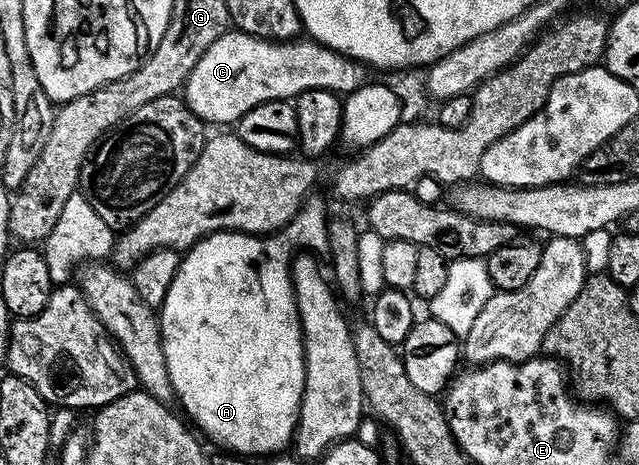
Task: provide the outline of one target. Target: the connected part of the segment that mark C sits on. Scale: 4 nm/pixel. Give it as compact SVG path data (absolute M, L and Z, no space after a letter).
M231 29L225 31L216 41L212 41L212 45L208 45L208 49L204 49L204 57L200 57L200 61L196 61L192 73L186 78L184 98L186 106L207 124L230 123L230 125L234 125L249 111L256 109L256 105L278 103L283 101L282 99L293 101L300 93L304 93L308 89L328 89L341 93L343 96L350 95L367 84L366 71L368 72L367 64L360 63L357 59L347 59L339 51L334 51L322 43L316 43L309 37L275 41Z

